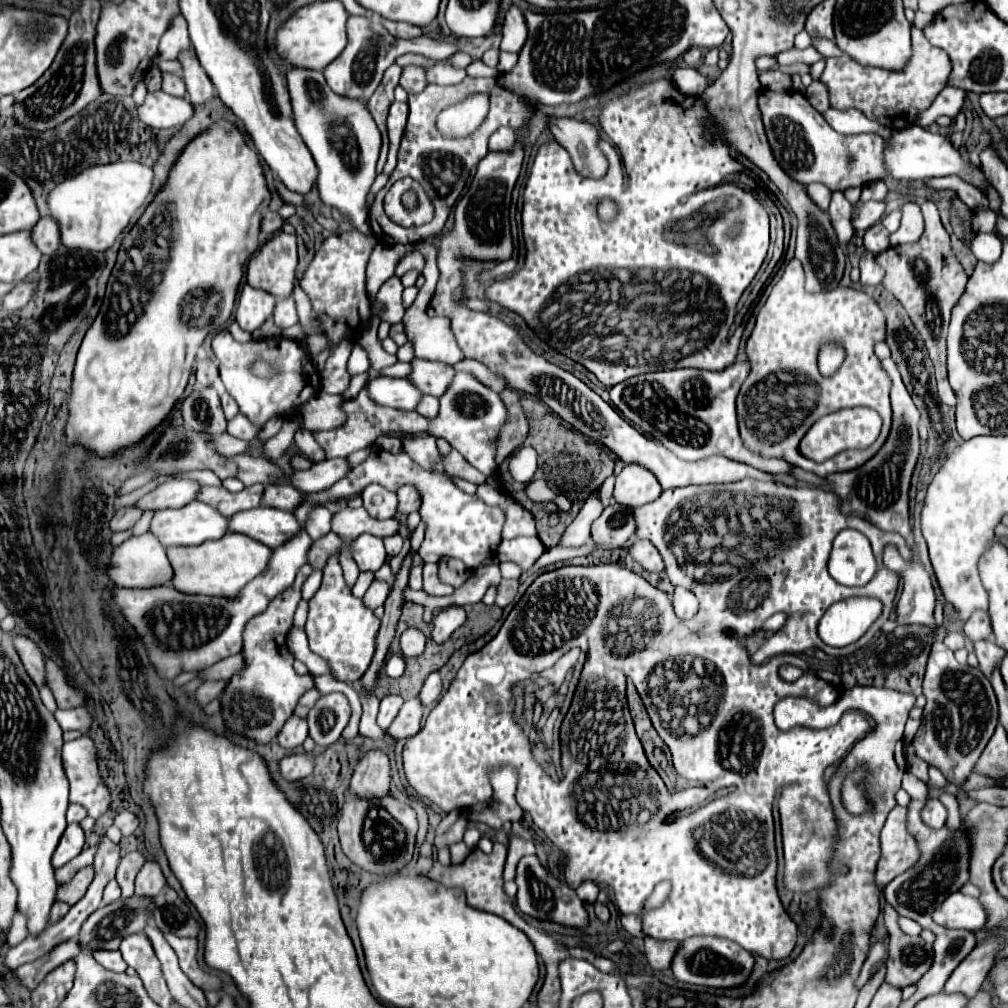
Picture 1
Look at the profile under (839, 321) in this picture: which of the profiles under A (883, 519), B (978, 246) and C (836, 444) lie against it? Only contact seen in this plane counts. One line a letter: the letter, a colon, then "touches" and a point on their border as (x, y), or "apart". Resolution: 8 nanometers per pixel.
A: touches (877, 451)
B: apart
C: touches (844, 450)

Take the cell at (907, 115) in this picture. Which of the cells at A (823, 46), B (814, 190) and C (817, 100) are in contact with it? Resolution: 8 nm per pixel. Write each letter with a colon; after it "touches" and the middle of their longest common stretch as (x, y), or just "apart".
A: touches (833, 56)
B: apart
C: touches (827, 92)

